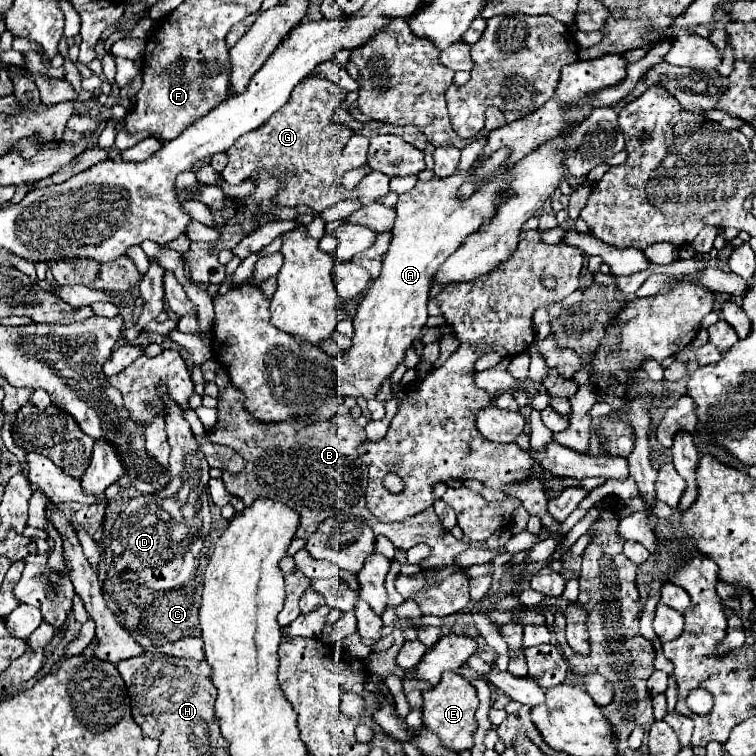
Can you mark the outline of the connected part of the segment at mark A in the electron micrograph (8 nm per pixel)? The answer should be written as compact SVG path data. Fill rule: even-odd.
M499 149L481 165L457 171L445 179L433 177L427 183L417 181L411 191L399 195L389 253L383 257L381 275L371 283L371 289L357 307L353 343L341 357L329 357L321 347L271 325L269 301L253 285L233 287L227 295L215 297L213 353L227 369L231 383L245 393L245 411L255 421L281 423L307 419L311 415L317 415L321 421L331 421L341 407L339 391L343 391L343 399L377 397L383 381L391 379L429 317L427 297L435 269L457 251L465 237L475 233L483 221L491 219L499 207L501 191L509 181L509 169L499 169L505 157L509 157L507 149ZM473 177L479 181L477 193L467 201L459 201L459 185Z

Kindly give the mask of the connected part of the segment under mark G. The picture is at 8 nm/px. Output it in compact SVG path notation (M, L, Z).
M307 77L295 89L287 105L279 109L263 127L245 133L235 141L235 145L227 151L229 163L223 171L223 179L231 185L241 183L251 177L255 169L271 169L271 173L281 173L283 169L297 173L293 179L283 185L279 191L279 205L295 207L309 205L315 213L339 203L341 199L359 199L363 205L375 203L379 197L389 191L389 177L383 173L367 175L353 191L347 191L341 185L341 173L337 169L339 153L351 139L351 129L345 125L335 125L331 121L337 105L347 97L347 91L339 89L333 81L321 77Z

